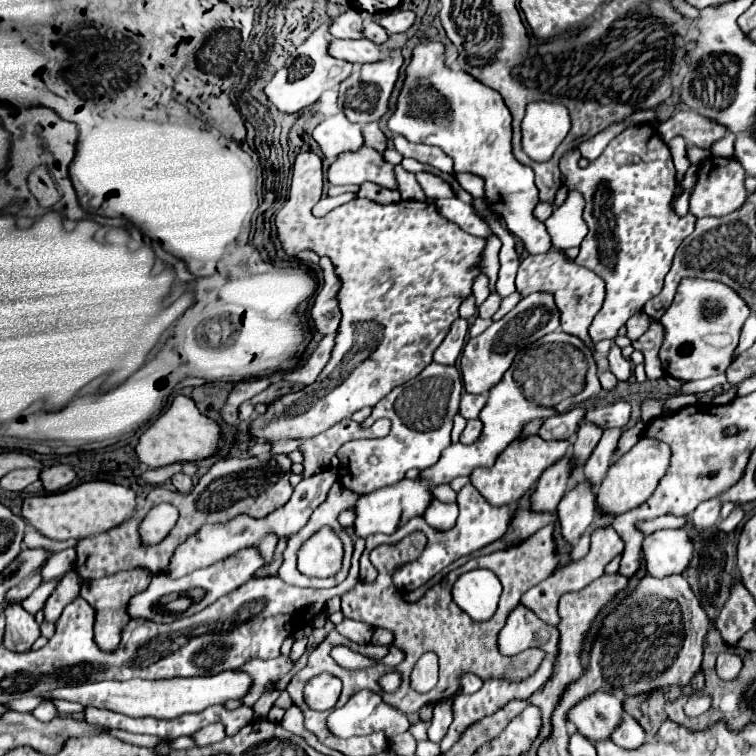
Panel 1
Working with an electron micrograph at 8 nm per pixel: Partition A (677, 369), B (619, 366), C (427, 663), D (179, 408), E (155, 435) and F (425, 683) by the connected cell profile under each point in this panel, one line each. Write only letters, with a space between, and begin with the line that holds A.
A
B
C F
D E

